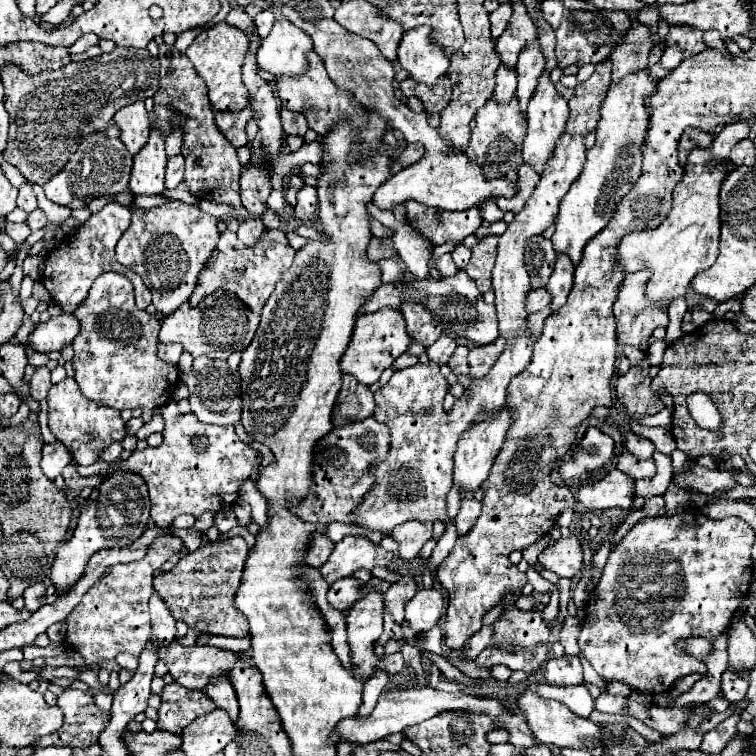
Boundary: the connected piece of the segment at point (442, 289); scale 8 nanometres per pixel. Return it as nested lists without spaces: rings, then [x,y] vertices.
[[[459,271],[453,277],[441,277],[441,279],[435,279],[429,275],[427,279],[413,279],[401,285],[383,283],[379,289],[375,289],[375,295],[371,295],[371,299],[367,299],[367,303],[359,309],[359,315],[379,311],[381,307],[401,311],[403,299],[407,297],[415,299],[415,303],[423,303],[423,307],[427,307],[431,315],[435,315],[435,319],[443,323],[443,331],[451,337],[463,337],[477,345],[487,345],[487,343],[493,343],[499,335],[495,305],[487,305],[483,301],[481,291],[477,289],[475,281],[469,275],[465,275],[465,271]]]

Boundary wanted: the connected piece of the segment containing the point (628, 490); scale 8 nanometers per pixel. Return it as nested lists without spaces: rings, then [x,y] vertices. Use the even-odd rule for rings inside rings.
[[[613,469],[601,481],[583,485],[579,489],[579,501],[589,511],[603,511],[613,507],[627,509],[633,503],[633,487],[635,479],[619,469]]]

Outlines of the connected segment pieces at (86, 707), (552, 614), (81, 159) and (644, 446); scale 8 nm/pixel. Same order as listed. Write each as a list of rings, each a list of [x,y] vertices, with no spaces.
[[[67,688],[57,701],[59,709],[65,715],[63,727],[59,731],[55,731],[49,737],[43,739],[35,739],[35,747],[47,747],[47,745],[69,745],[69,747],[89,747],[95,745],[99,739],[99,733],[107,727],[109,723],[109,713],[101,713],[101,709],[93,702],[93,696],[77,689]]]
[[[551,593],[551,601],[545,605],[545,609],[541,611],[541,617],[551,623],[557,617],[557,609],[559,609],[559,593]]]
[[[93,133],[79,145],[79,151],[75,151],[75,155],[65,165],[65,169],[53,179],[49,179],[43,185],[43,189],[45,189],[47,199],[57,205],[65,205],[71,209],[87,207],[89,201],[95,197],[117,195],[117,193],[127,191],[131,163],[133,163],[133,157],[125,149],[121,139],[111,139],[103,133]]]
[[[635,433],[625,435],[625,447],[631,455],[635,455],[639,459],[651,459],[653,453],[655,453],[655,445],[649,439],[635,435]]]

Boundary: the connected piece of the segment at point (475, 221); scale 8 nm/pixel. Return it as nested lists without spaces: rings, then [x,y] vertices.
[[[409,201],[405,207],[407,223],[427,237],[431,245],[463,243],[463,239],[473,235],[483,223],[479,207],[465,211],[443,211],[437,207],[425,207],[417,201]]]

